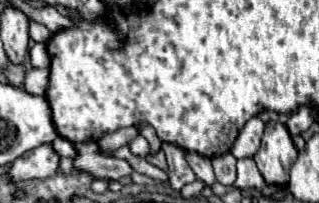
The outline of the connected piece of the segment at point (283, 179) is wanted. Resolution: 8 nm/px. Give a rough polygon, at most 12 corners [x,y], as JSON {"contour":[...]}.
{"contour":[[285,124],[265,126],[253,156],[265,182],[285,186],[297,148]]}

